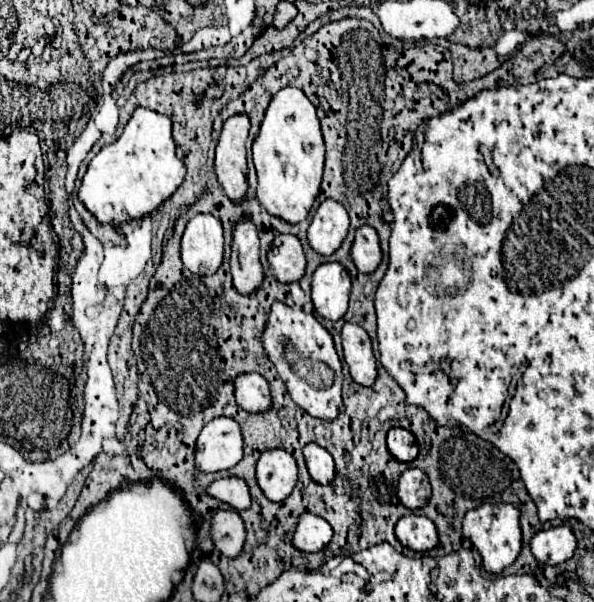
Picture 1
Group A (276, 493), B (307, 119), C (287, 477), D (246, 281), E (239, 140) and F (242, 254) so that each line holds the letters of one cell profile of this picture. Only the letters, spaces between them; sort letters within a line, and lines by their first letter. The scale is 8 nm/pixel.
A C
B
D F
E

